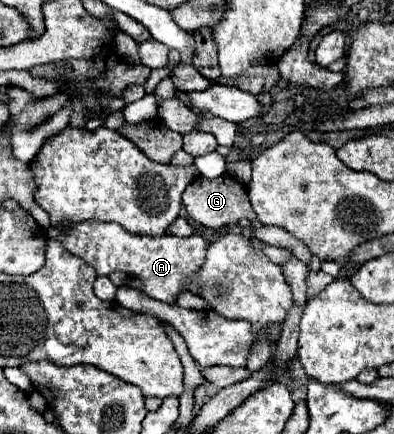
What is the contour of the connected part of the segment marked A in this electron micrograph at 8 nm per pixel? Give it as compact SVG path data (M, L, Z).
M96 220L80 222L66 232L58 228L48 228L46 240L58 240L70 254L82 258L88 266L92 266L98 276L109 276L112 270L122 270L128 276L138 278L142 282L142 292L148 298L166 304L176 304L178 296L188 290L188 284L194 278L194 274L198 274L208 248L206 240L196 234L188 238L178 238L170 234L162 234L160 238L134 236L118 224Z

